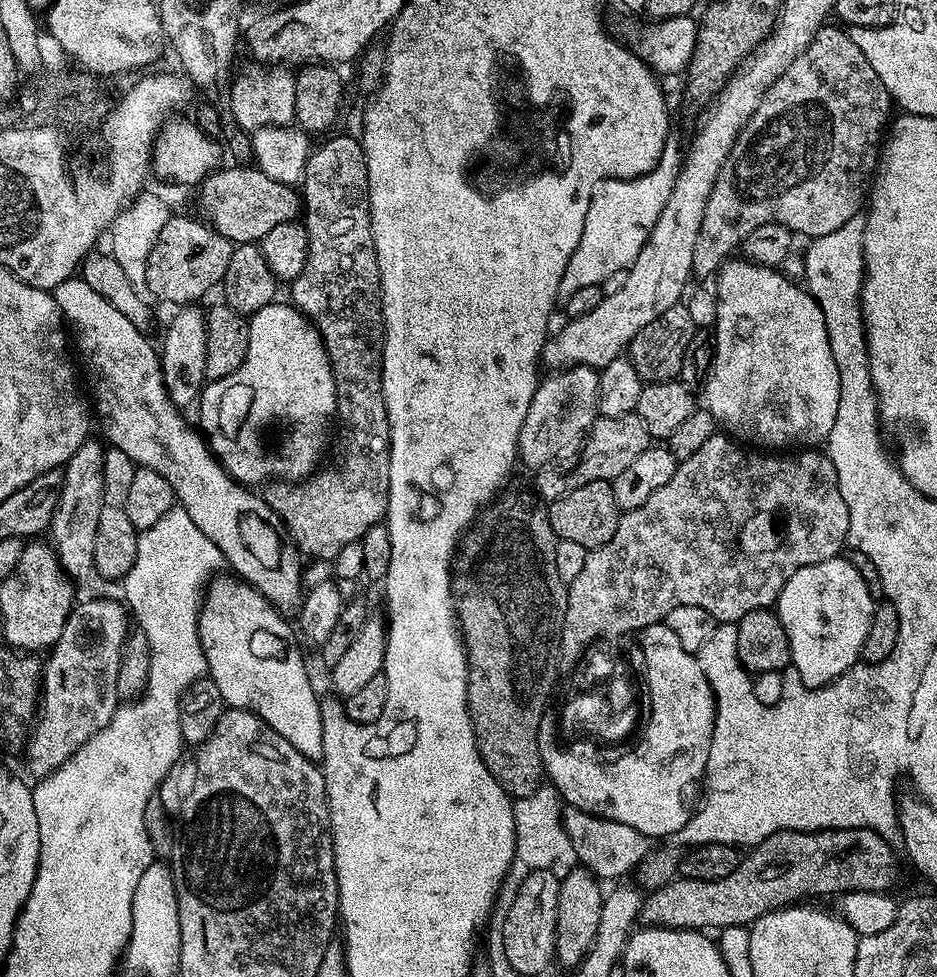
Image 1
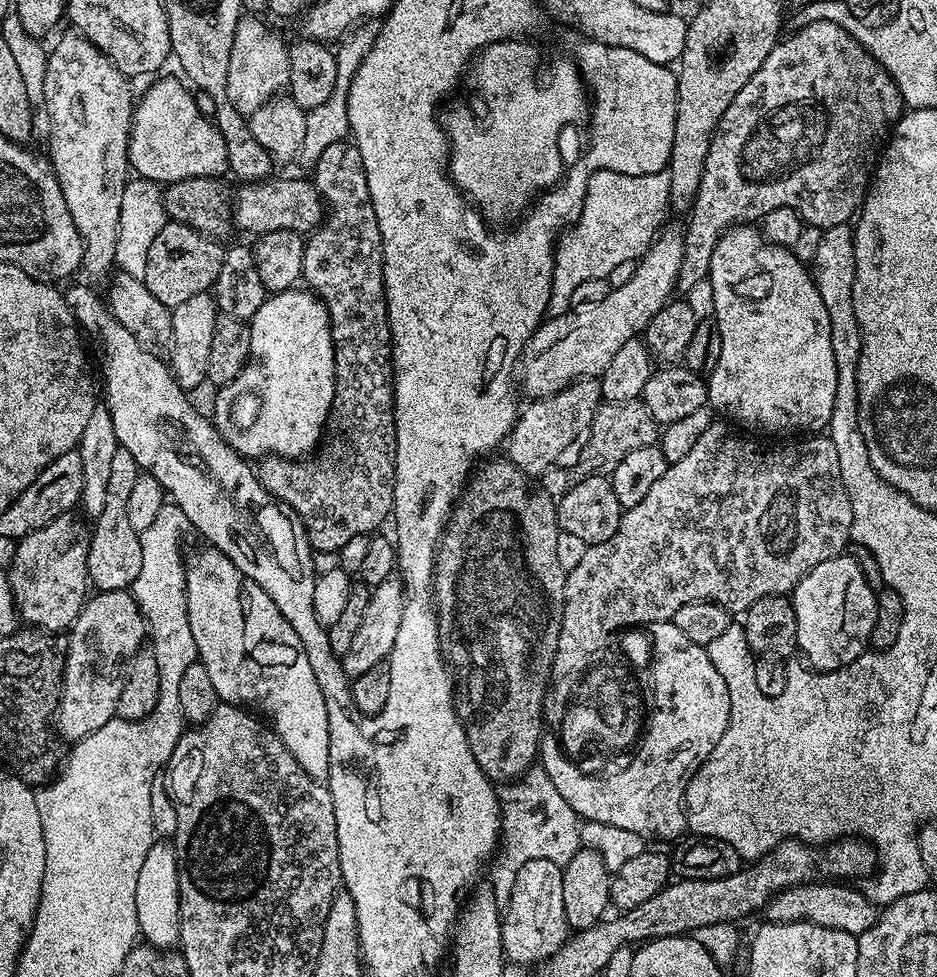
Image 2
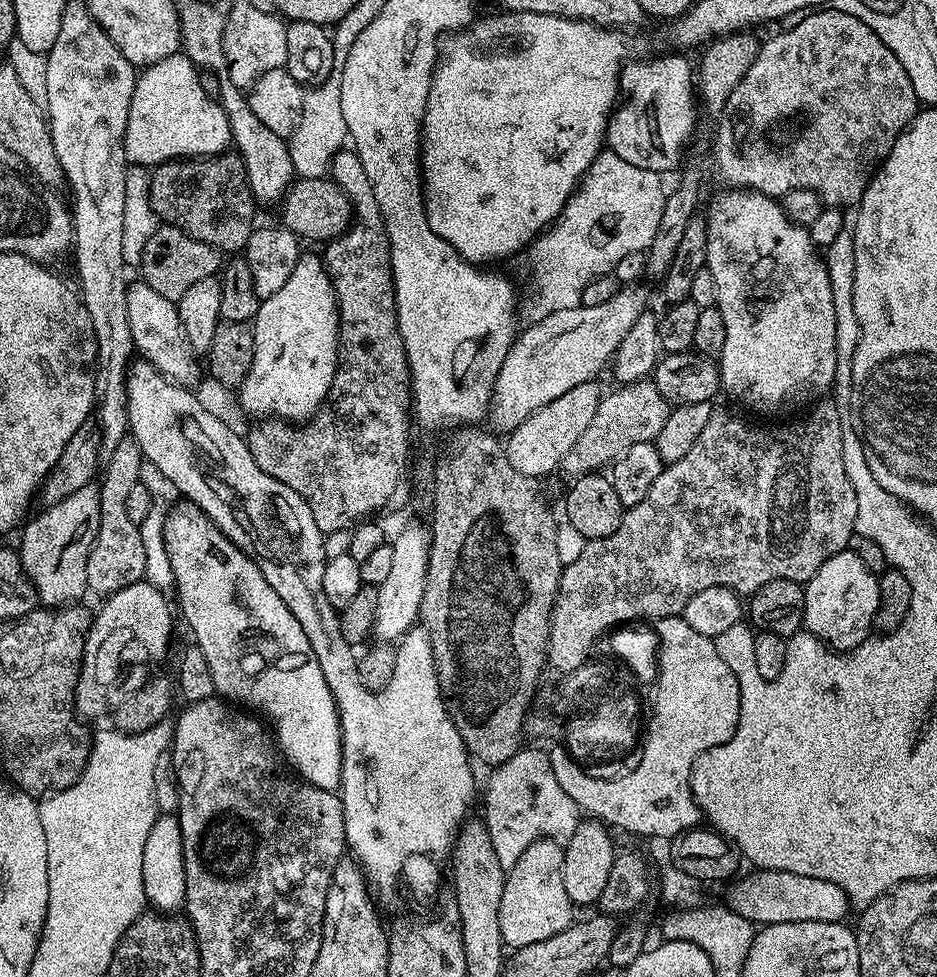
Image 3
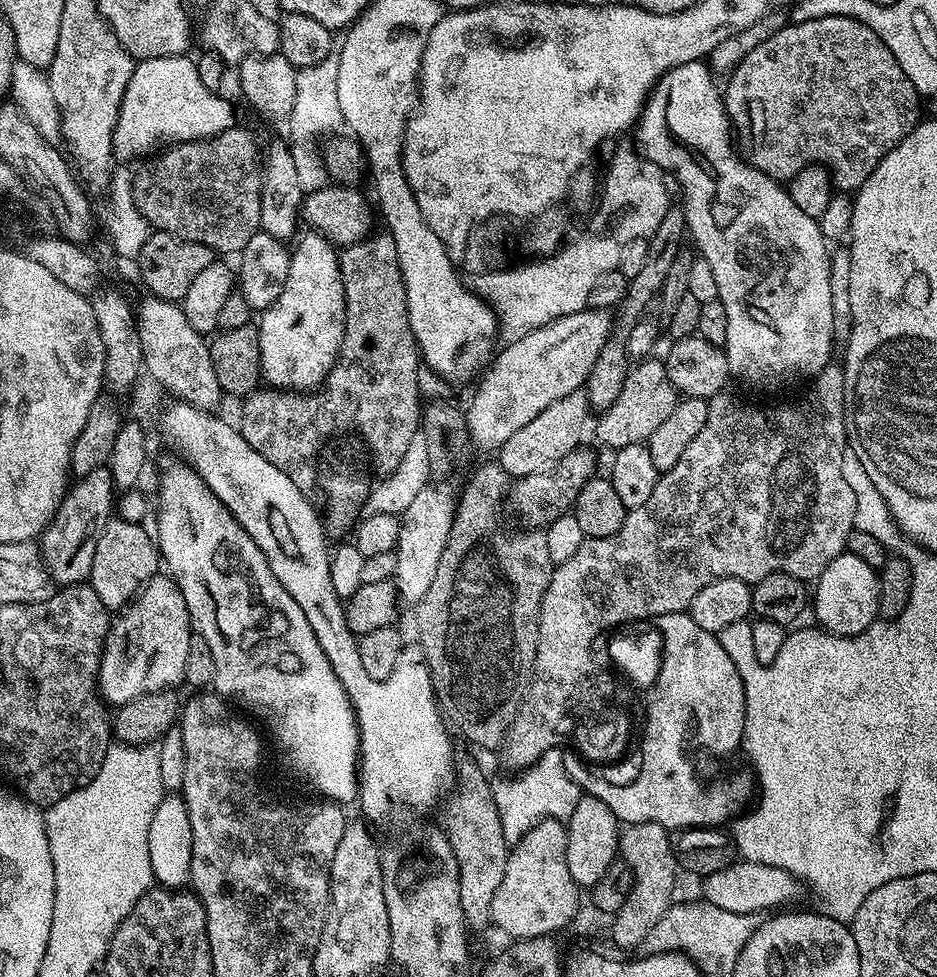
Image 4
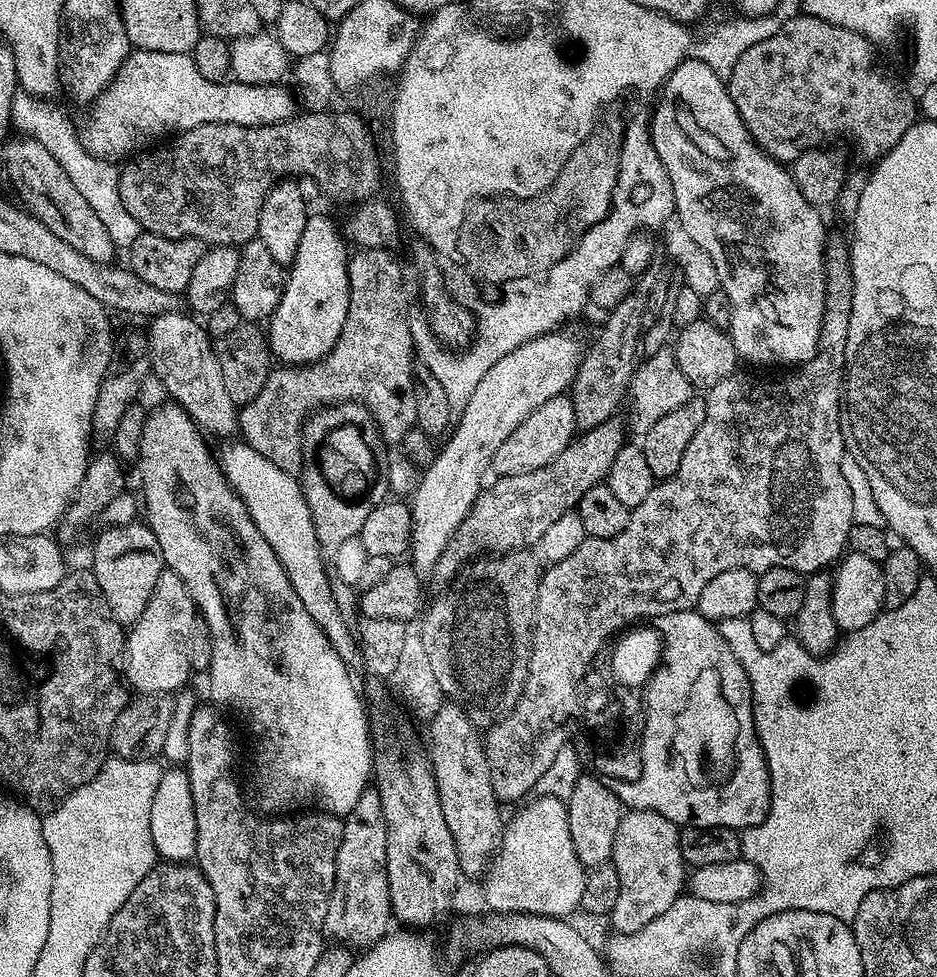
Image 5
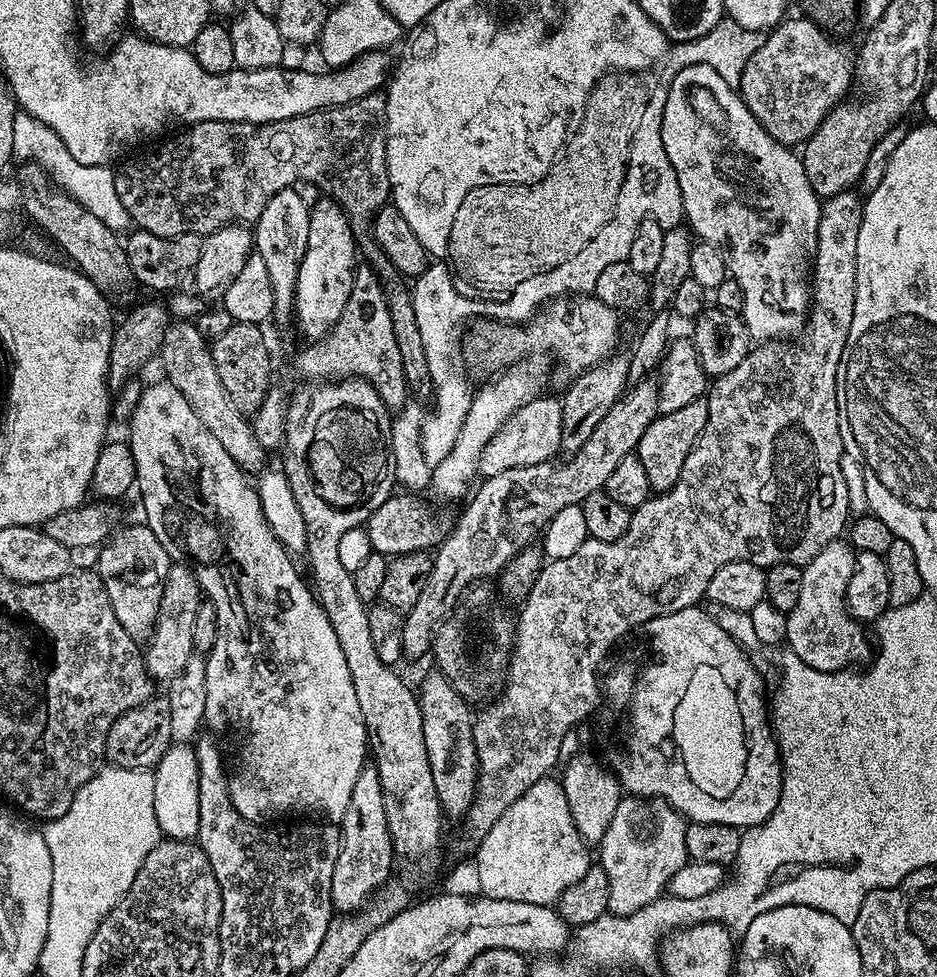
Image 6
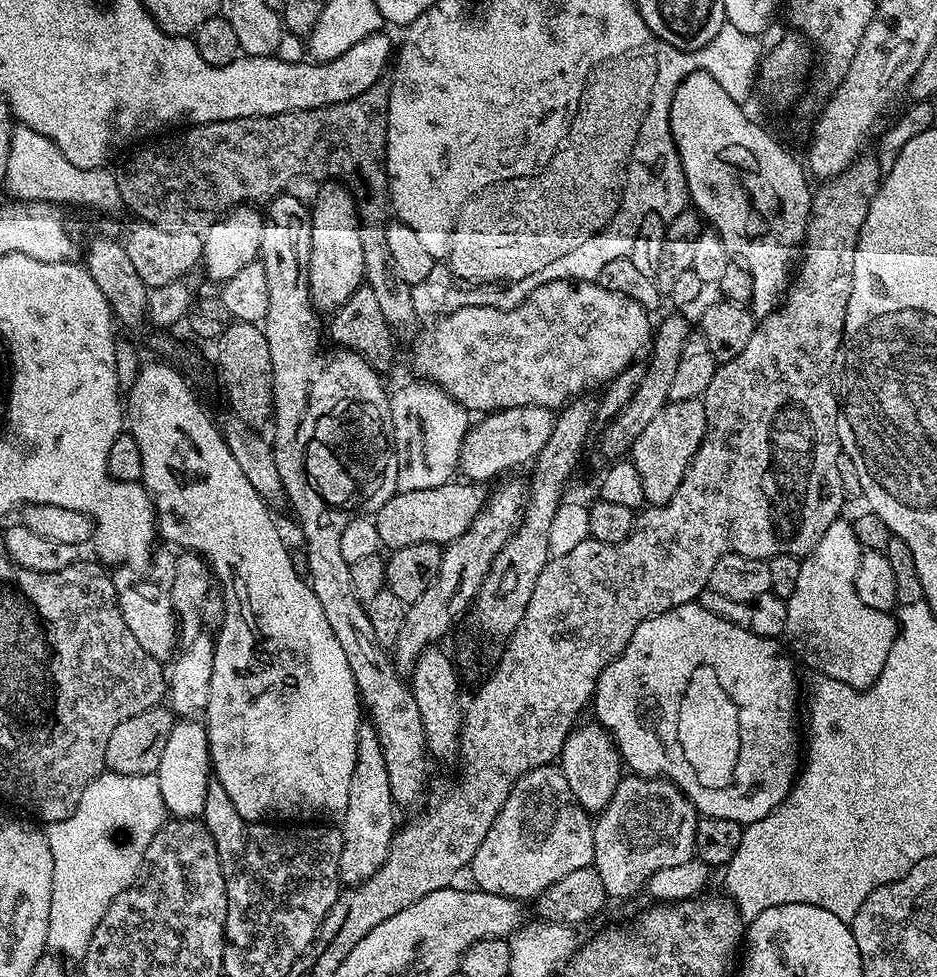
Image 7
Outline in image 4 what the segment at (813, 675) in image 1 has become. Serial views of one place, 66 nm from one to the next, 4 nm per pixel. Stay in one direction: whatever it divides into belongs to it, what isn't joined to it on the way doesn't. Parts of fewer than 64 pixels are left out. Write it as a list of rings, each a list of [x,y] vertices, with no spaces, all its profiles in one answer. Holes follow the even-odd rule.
[[[845,551],[815,581],[814,584],[814,608],[816,604],[816,620],[825,633],[833,637],[857,636],[867,630],[872,624],[876,623],[880,610],[880,578],[877,569],[871,568],[866,562],[856,557],[852,552]]]

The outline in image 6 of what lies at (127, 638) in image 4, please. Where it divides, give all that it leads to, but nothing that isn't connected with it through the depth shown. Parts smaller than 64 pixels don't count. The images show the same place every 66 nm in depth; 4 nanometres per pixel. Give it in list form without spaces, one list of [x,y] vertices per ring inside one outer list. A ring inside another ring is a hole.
[[[173,563],[168,571],[156,619],[156,631],[147,641],[146,651],[143,653],[144,666],[148,669],[148,675],[156,682],[160,680],[167,682],[175,678],[186,666],[186,662],[190,662],[194,654],[192,649],[193,625],[198,606],[202,601],[202,593],[195,571],[187,563],[184,564]]]

